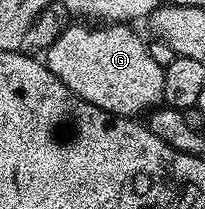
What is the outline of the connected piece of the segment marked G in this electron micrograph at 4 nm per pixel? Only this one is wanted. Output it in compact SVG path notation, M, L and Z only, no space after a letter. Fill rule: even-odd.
M74 22L51 42L44 55L46 68L84 102L92 102L92 106L100 106L108 114L141 117L163 103L164 67L147 48L147 41L130 28L133 27L126 22L106 22L101 26Z

